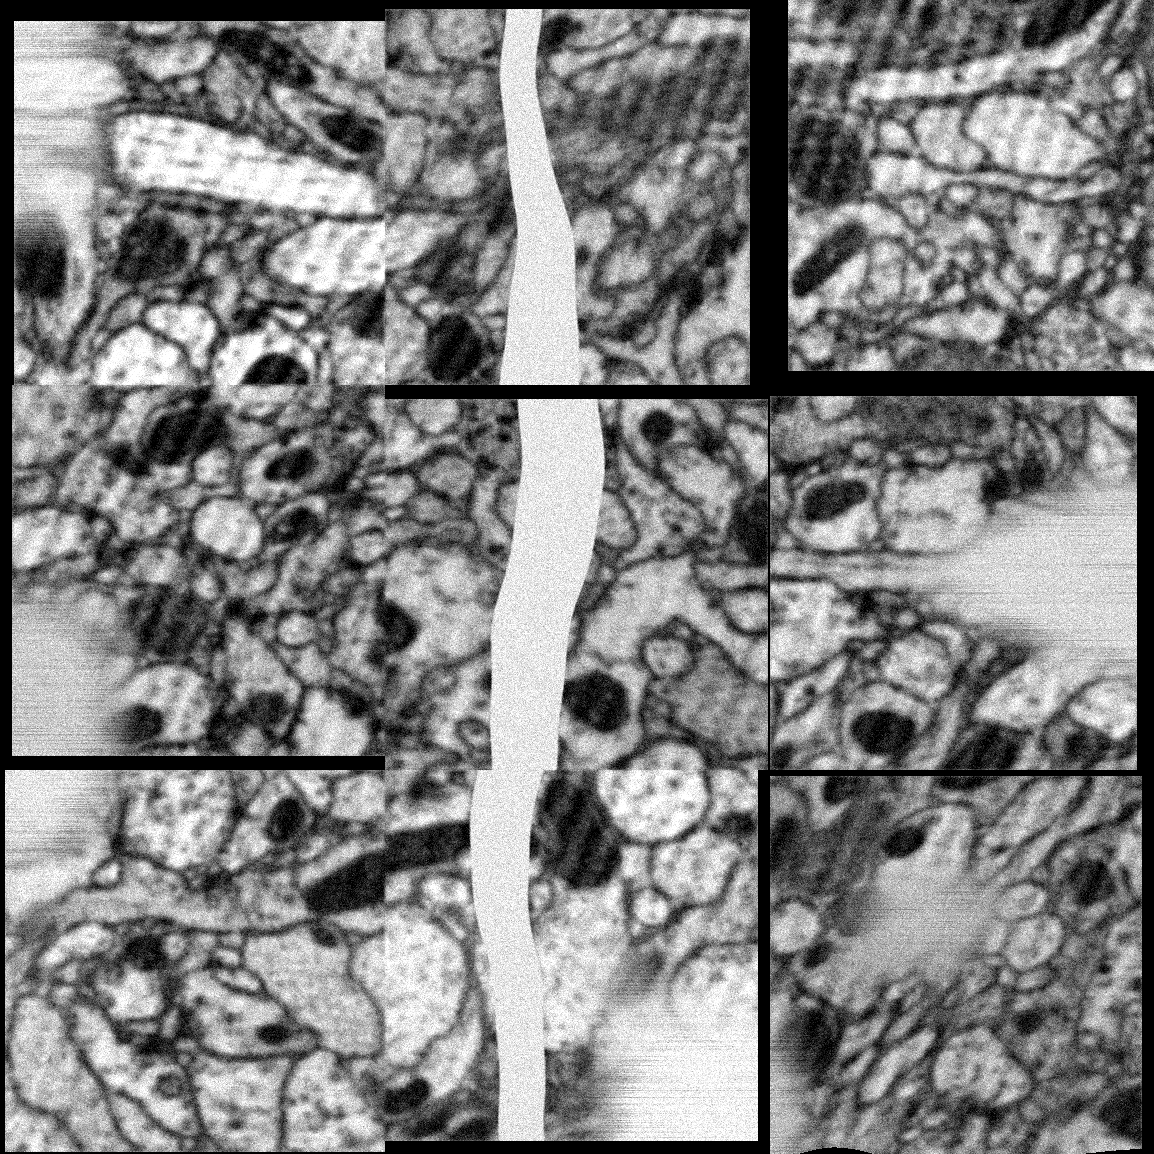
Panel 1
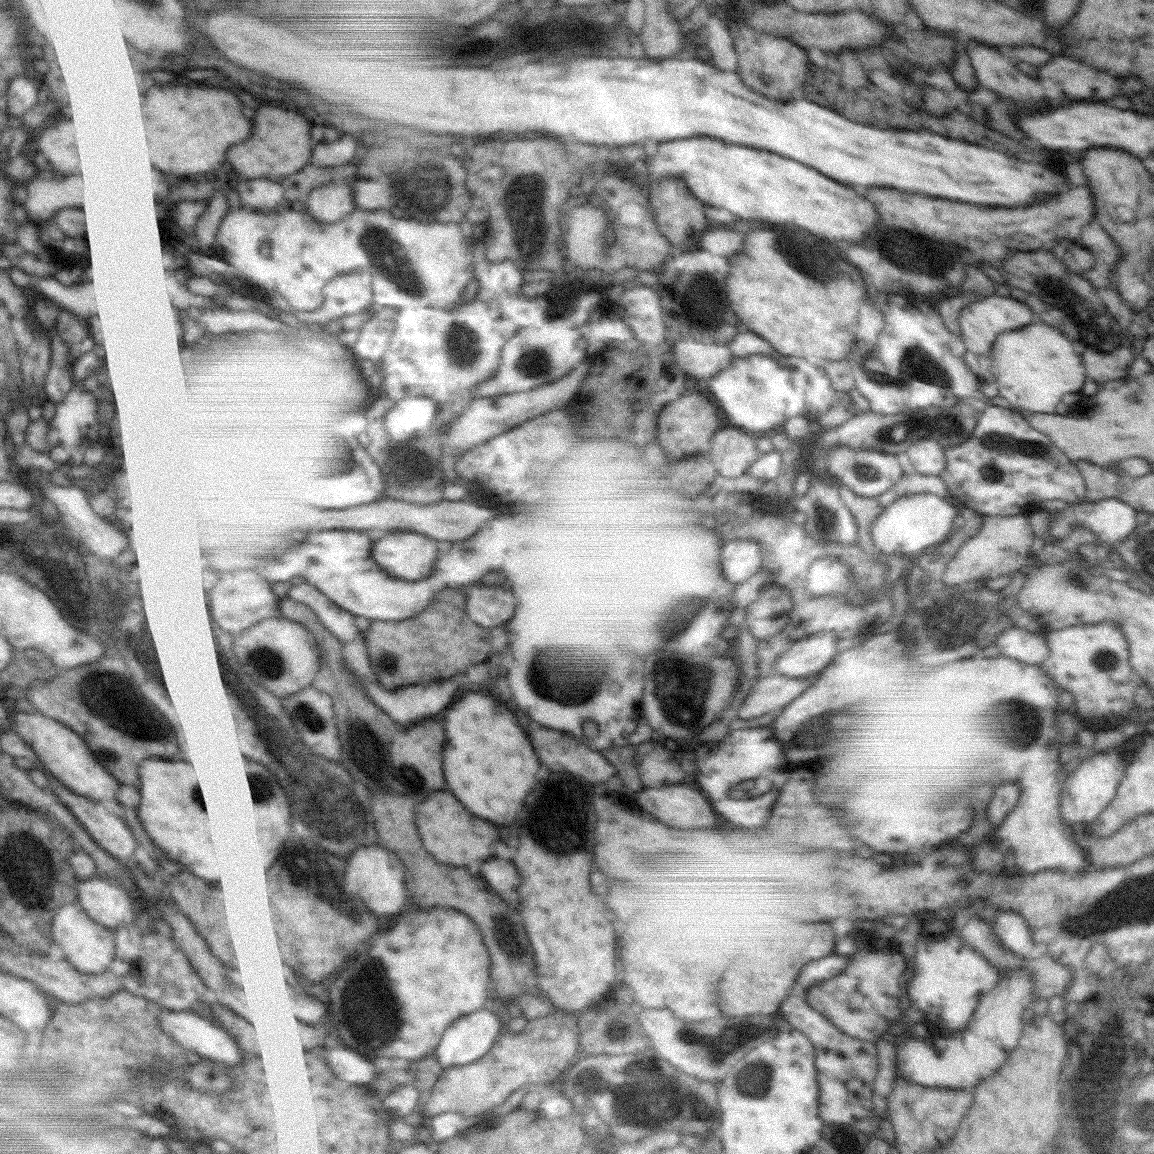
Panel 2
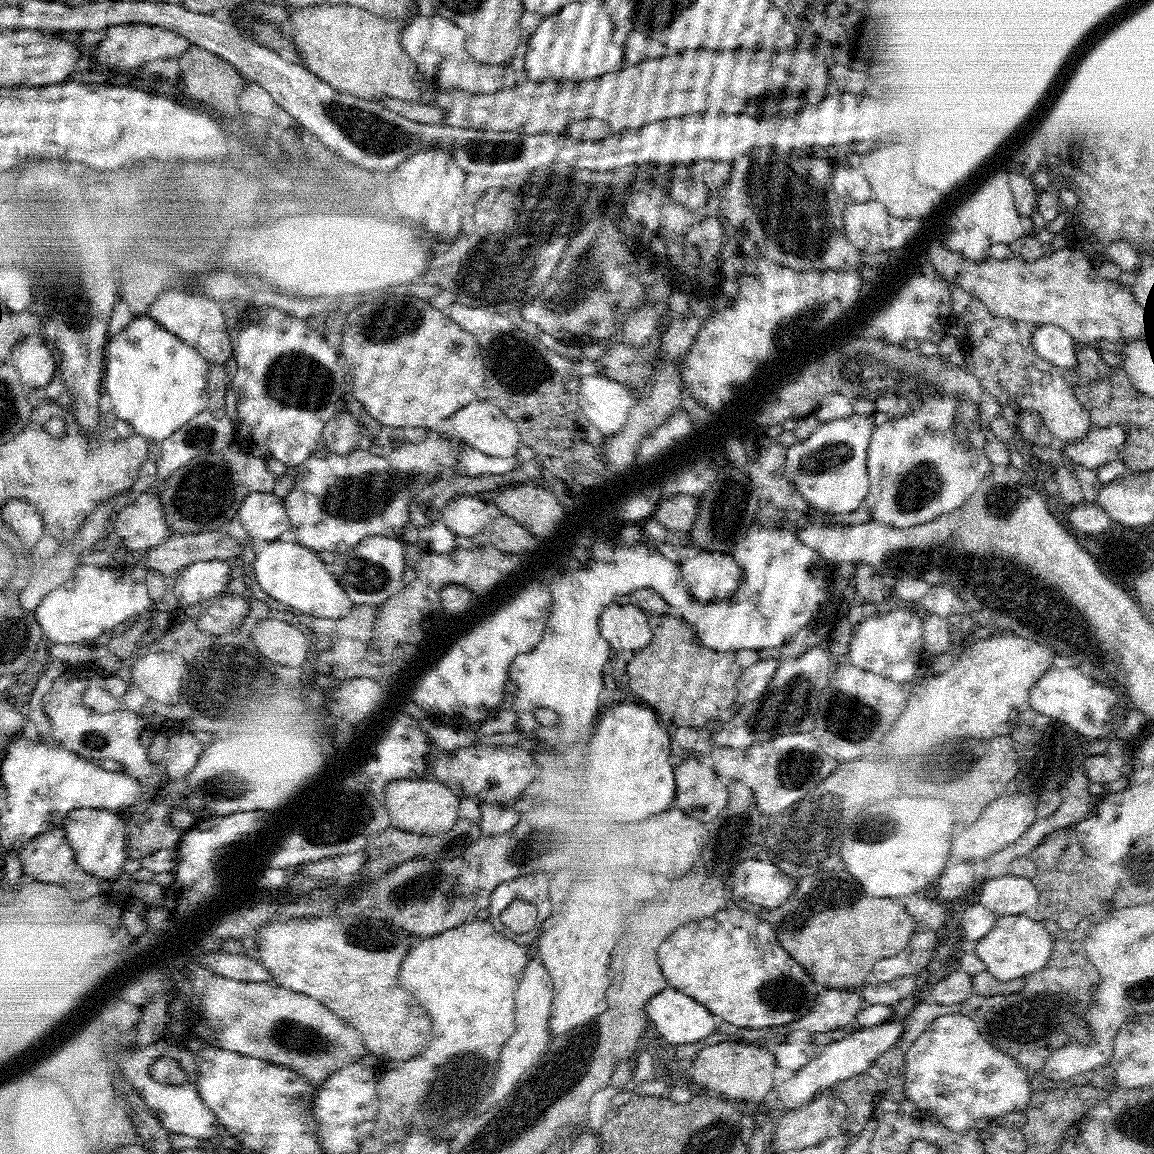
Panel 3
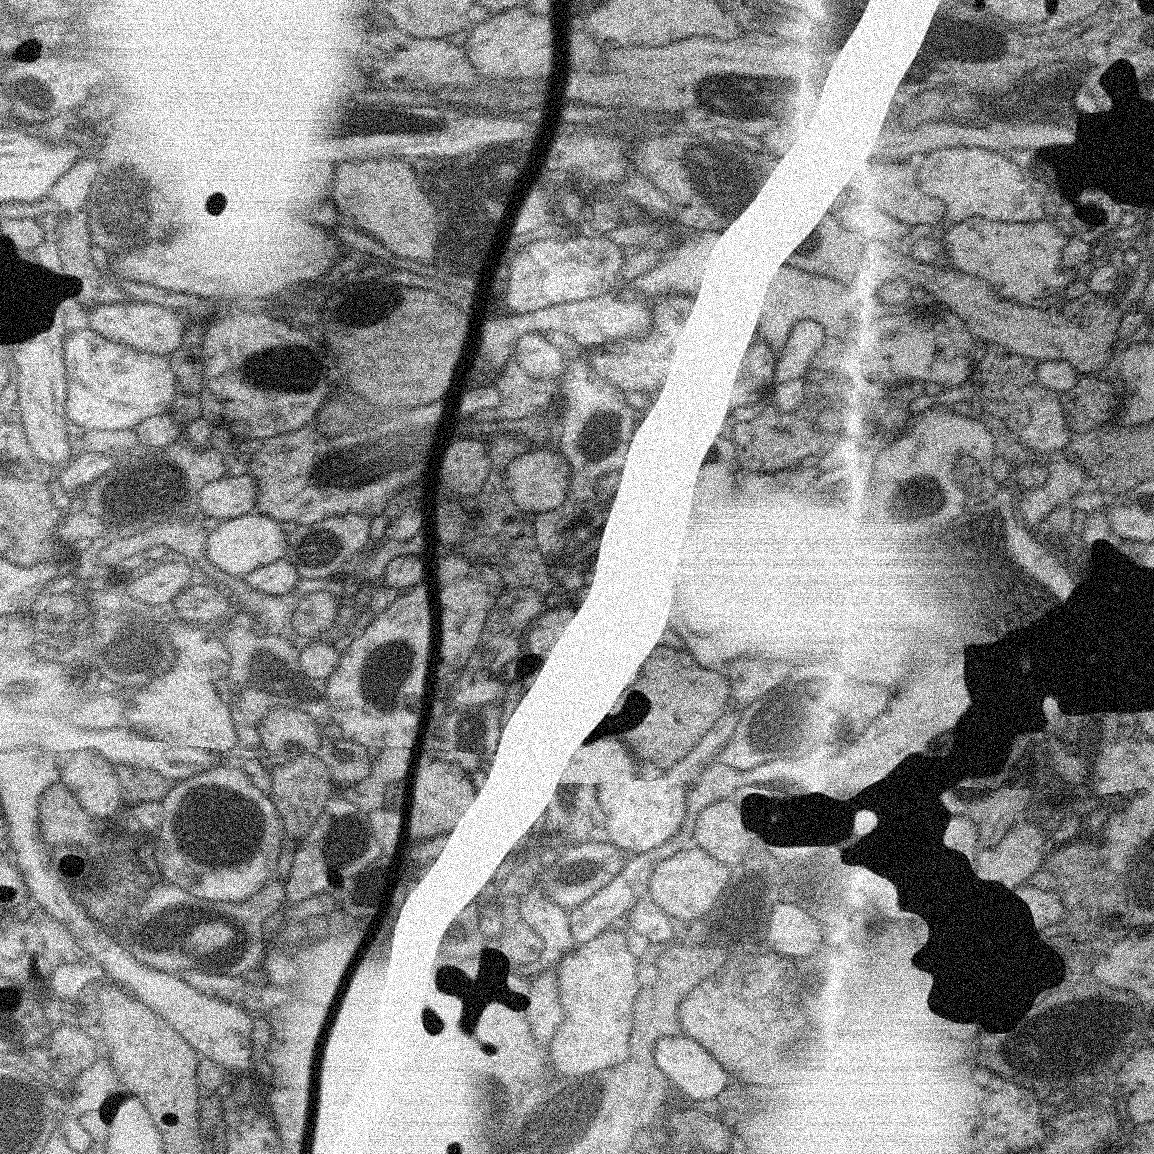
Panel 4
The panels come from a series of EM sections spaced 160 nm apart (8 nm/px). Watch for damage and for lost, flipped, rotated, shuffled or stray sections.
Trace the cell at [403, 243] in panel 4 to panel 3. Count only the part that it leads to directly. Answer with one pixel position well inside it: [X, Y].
[429, 188]

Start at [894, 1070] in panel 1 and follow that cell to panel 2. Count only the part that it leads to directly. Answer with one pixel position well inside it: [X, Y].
[196, 1035]

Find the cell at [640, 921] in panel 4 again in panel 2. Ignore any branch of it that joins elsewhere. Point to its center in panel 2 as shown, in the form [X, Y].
[503, 876]

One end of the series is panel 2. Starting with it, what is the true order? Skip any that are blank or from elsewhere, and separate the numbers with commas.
2, 1, 3, 4

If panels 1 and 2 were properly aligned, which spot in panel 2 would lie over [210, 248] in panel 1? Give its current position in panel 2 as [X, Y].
[982, 256]

